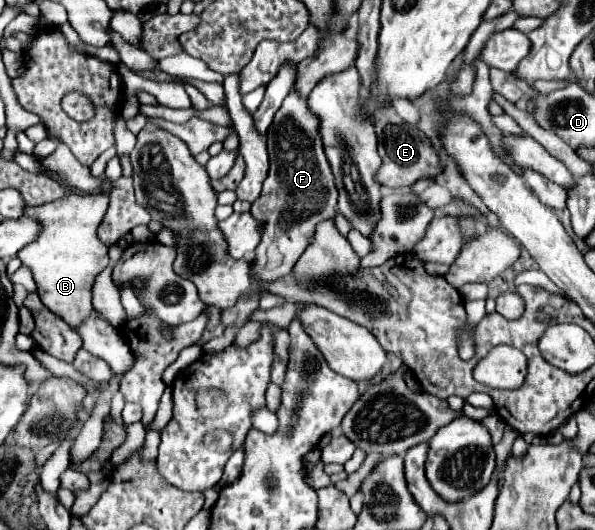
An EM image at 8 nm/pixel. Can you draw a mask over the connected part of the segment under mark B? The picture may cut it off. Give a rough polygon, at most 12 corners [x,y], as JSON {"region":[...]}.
{"region":[[108,195],[24,209],[42,231],[18,253],[42,303],[72,327],[108,265]]}

